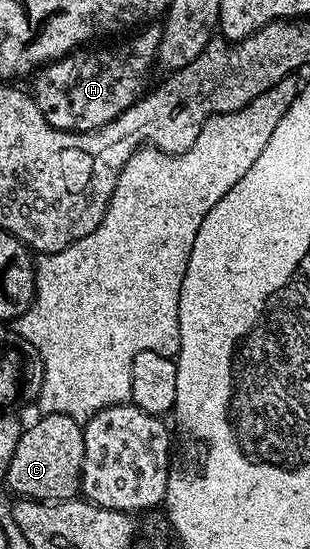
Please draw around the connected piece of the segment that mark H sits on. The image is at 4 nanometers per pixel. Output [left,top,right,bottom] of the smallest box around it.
[33,23,162,132]

